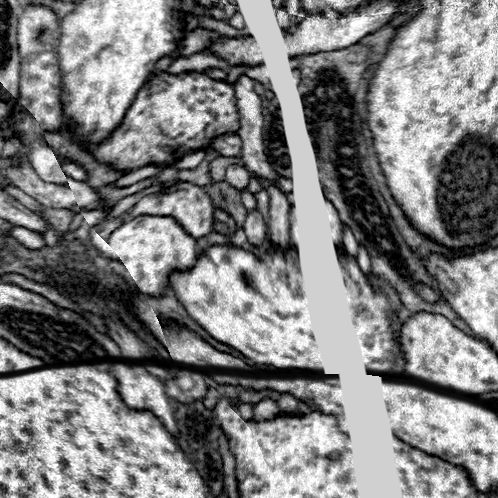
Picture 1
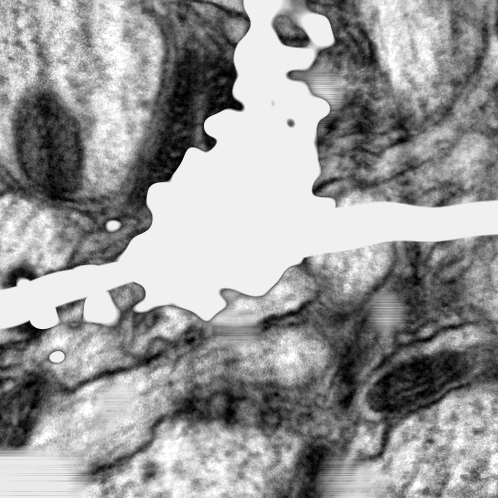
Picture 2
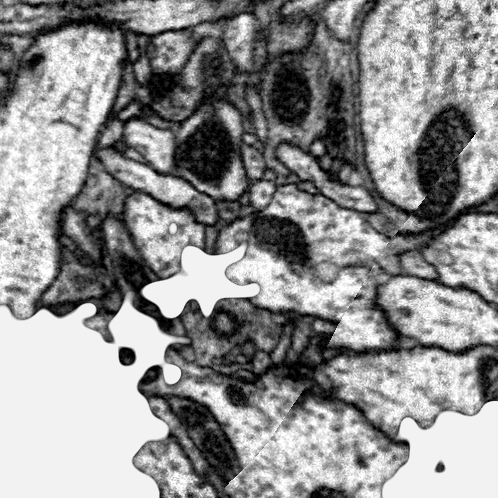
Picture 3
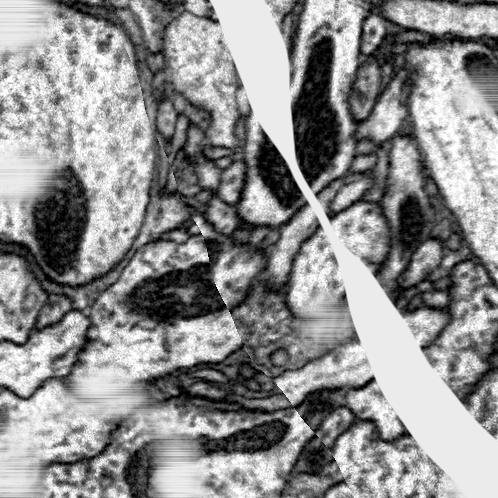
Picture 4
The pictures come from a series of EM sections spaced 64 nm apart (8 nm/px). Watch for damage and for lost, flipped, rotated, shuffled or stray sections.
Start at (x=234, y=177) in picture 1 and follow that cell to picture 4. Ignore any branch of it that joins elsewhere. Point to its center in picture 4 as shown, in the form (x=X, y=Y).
(x=234, y=175)

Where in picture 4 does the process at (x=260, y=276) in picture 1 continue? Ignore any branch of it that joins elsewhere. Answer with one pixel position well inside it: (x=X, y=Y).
(x=206, y=310)

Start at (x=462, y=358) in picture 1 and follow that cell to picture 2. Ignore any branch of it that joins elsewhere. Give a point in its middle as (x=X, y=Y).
(x=94, y=336)

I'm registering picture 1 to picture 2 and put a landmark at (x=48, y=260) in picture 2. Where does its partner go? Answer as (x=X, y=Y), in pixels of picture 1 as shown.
(x=489, y=327)

